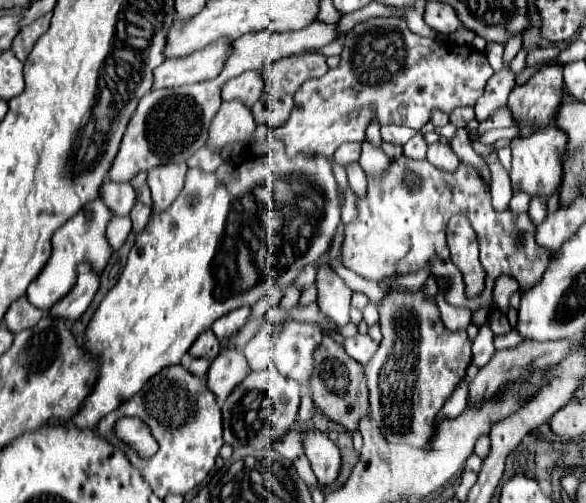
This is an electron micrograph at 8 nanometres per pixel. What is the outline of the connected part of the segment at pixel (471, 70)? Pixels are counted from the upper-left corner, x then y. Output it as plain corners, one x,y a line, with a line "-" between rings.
398,16
370,18
346,32
338,68
328,70
320,78
306,80
300,86
300,90
294,96
294,108
288,122
284,122
284,126
280,126
280,130
274,130
270,136
282,140
290,156
294,156
296,152
310,152
332,158
340,144
364,142
366,128
372,120
376,120
380,126
394,124
420,130
426,122
430,122
434,110
450,114
456,108
474,106
476,100
484,94
486,82
492,76
492,72
494,70
488,64
484,52
462,54
458,46
442,46
432,38
422,38
406,26
404,18

